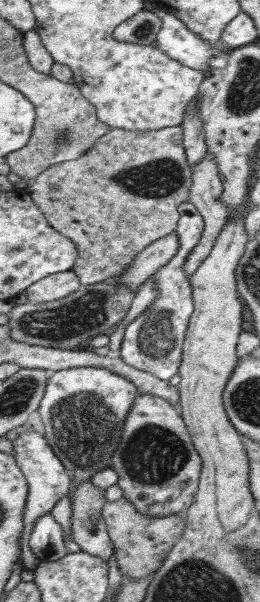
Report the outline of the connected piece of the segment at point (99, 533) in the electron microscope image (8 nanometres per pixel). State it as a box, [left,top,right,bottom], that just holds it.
[70,480,115,563]

